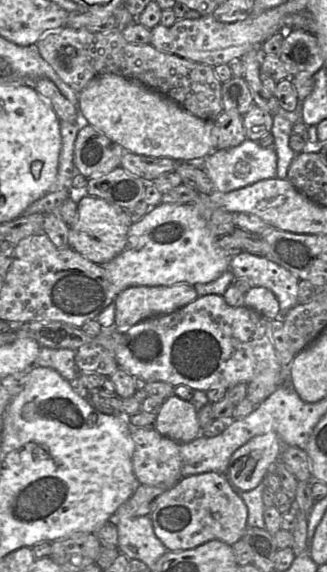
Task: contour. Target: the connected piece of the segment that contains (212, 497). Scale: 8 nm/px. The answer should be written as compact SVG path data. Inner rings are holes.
M212 471L182 477L159 497L150 517L155 535L168 551L192 549L215 539L232 546L248 526L246 504L223 474Z

